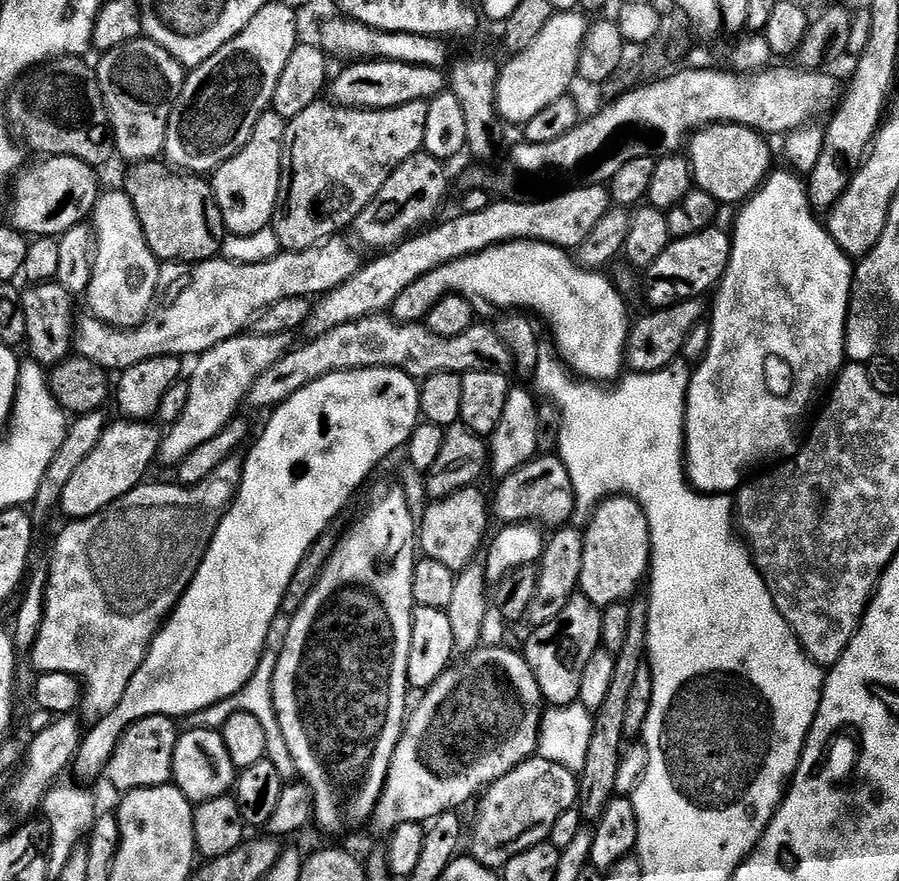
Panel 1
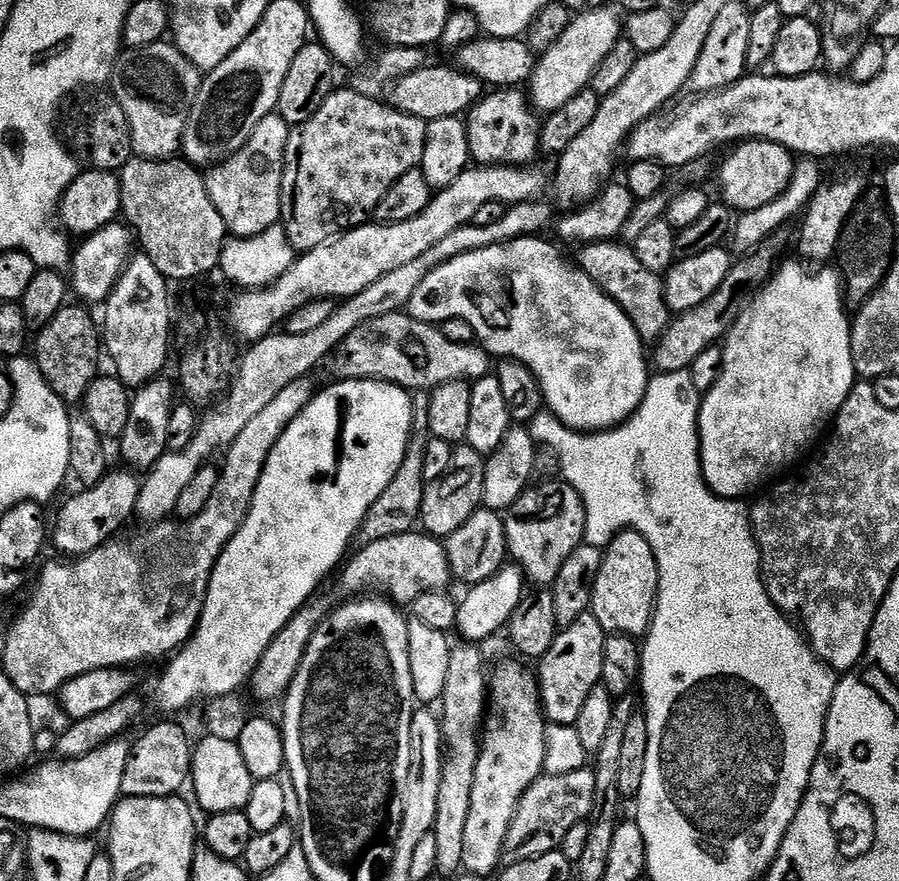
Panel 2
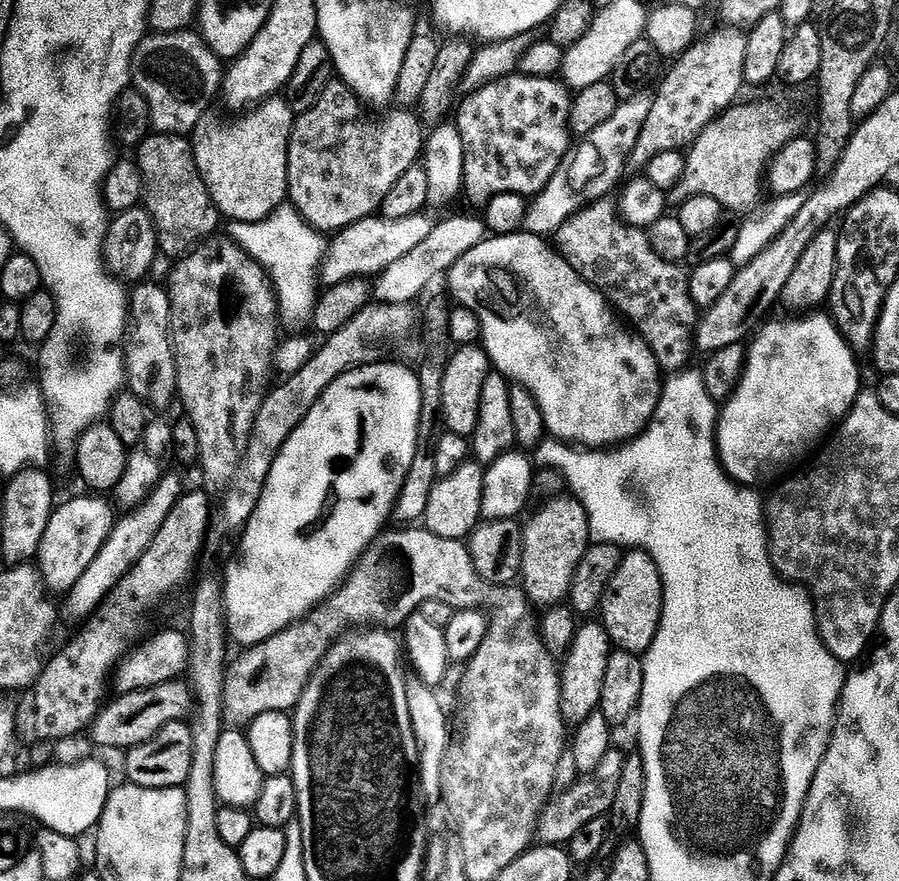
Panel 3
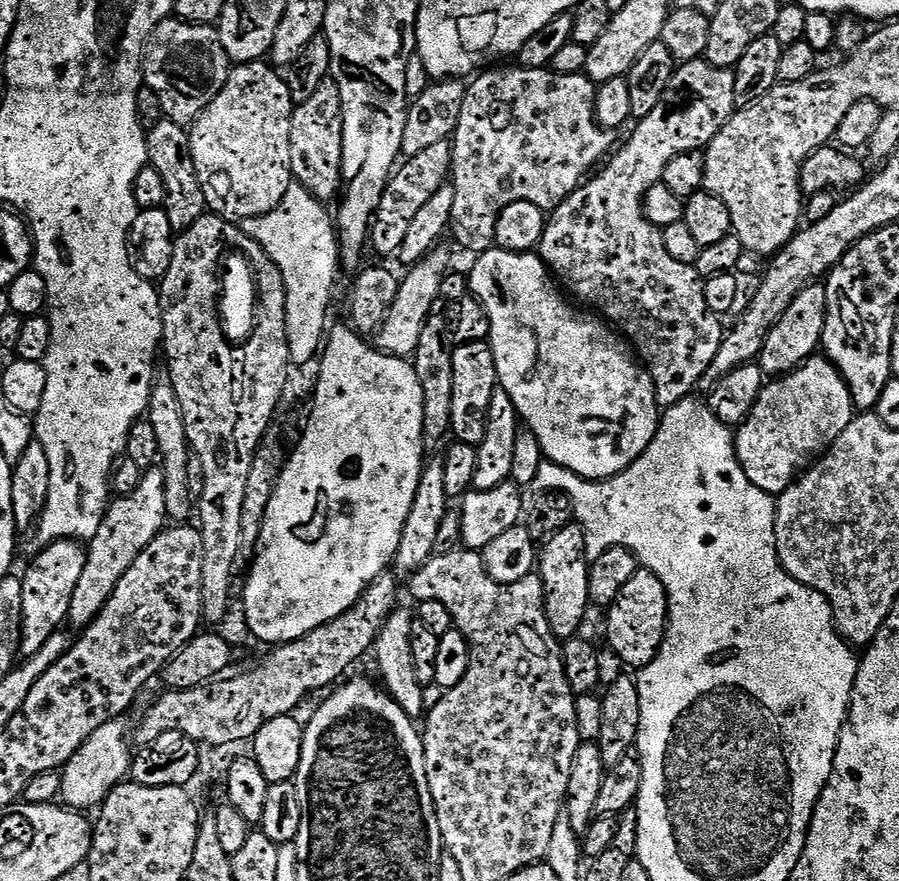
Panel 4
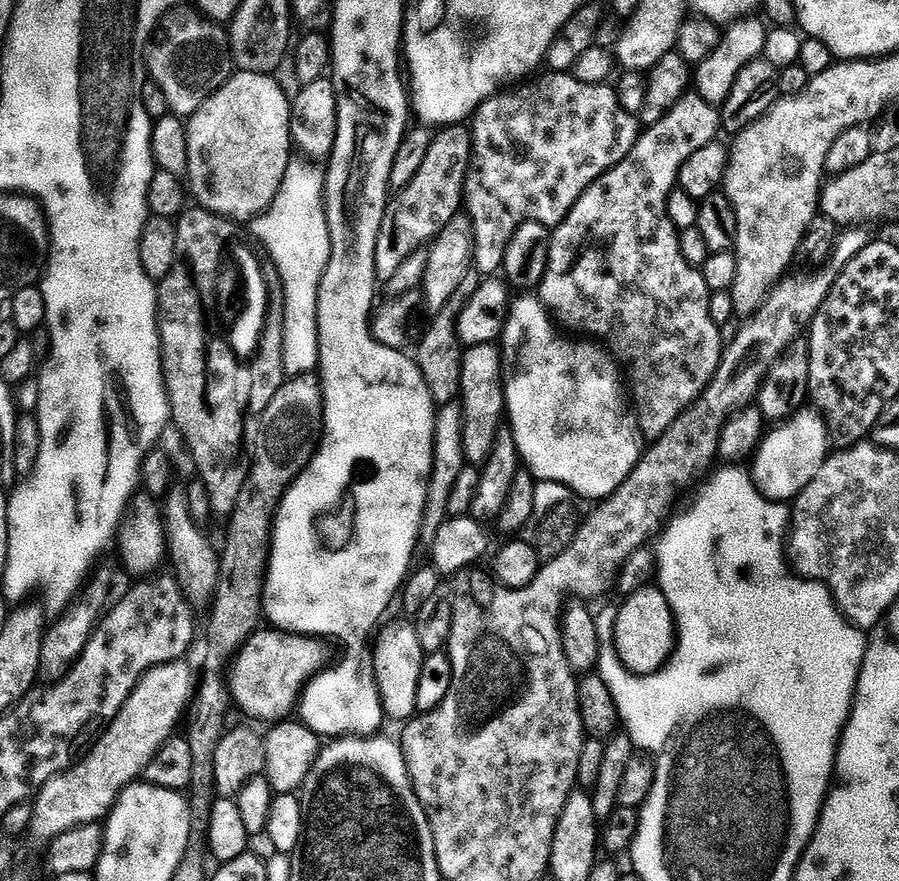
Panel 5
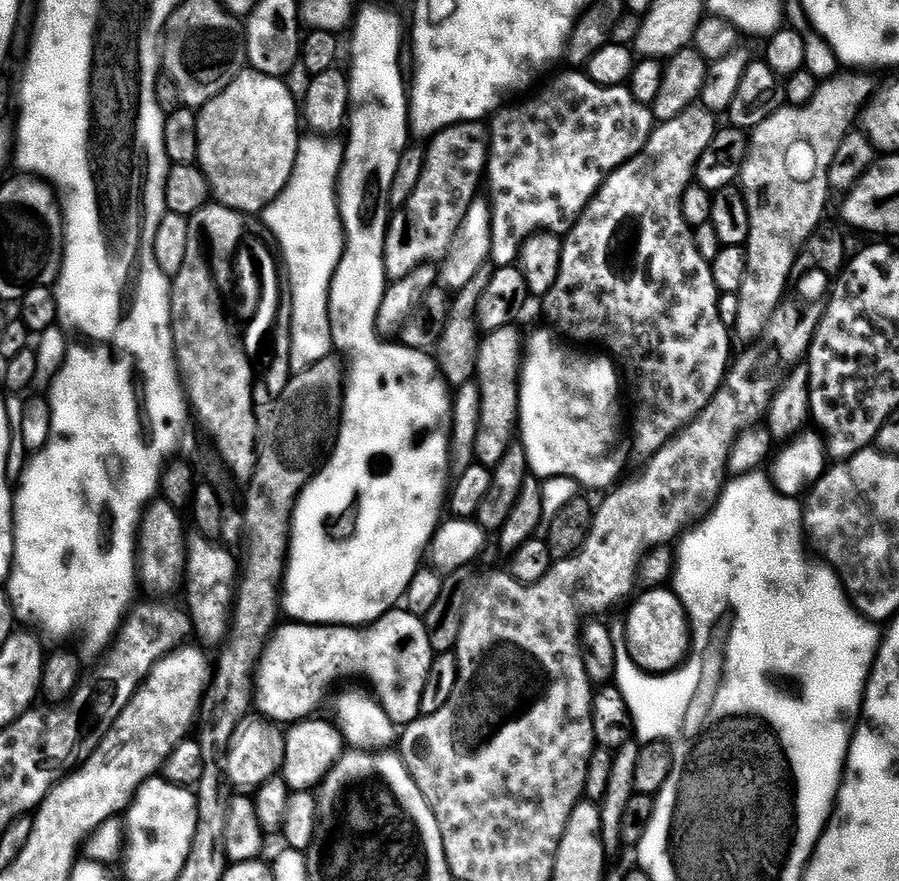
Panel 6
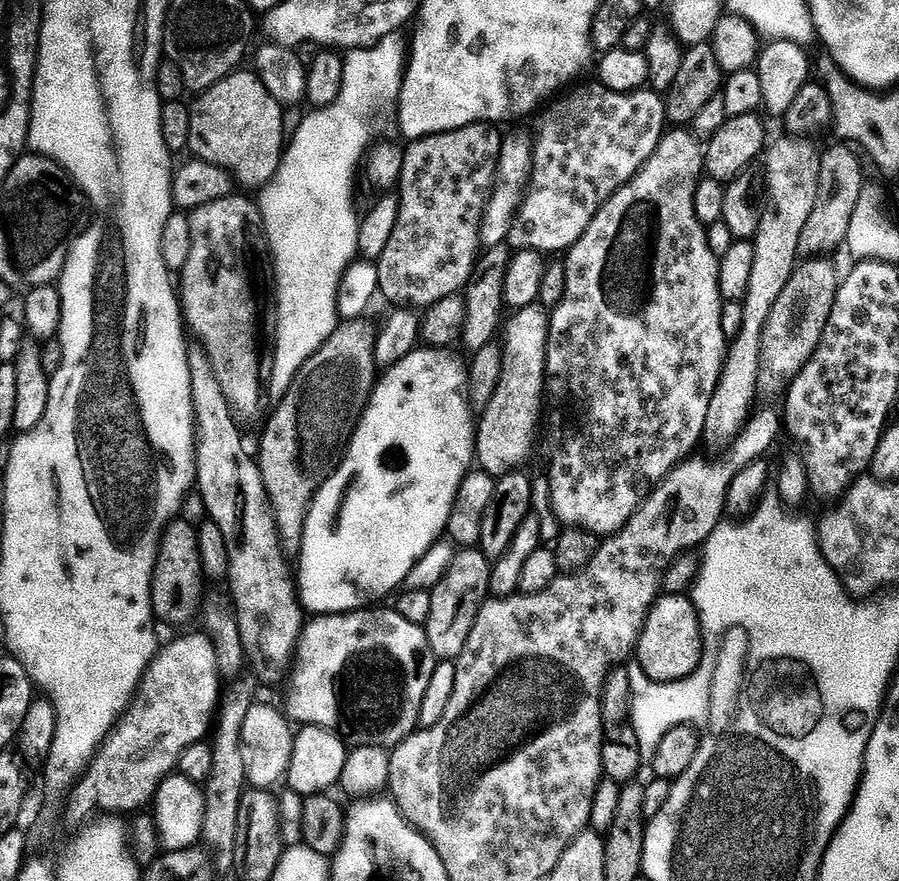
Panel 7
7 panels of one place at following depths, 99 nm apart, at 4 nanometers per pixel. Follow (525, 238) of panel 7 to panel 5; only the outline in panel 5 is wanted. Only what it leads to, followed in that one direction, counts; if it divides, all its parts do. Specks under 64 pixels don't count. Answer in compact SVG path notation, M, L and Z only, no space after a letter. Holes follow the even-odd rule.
M548 70L545 71L545 73L545 76L537 75L527 82L517 83L507 90L496 92L490 99L483 100L470 120L470 131L472 134L472 163L468 166L468 177L464 183L464 204L466 205L466 215L472 222L474 268L475 271L481 274L496 274L501 271L504 256L507 254L508 243L514 238L515 232L524 221L535 221L543 226L561 224L570 214L572 207L578 202L578 198L582 198L582 194L586 189L588 189L599 176L605 176L611 168L618 166L628 157L630 150L634 150L636 140L639 138L642 131L637 117L633 115L633 113L631 116L631 114L620 105L620 100L616 97L615 90L610 88L611 86L607 83L587 84L586 82L579 81L576 76L567 72L554 72Z

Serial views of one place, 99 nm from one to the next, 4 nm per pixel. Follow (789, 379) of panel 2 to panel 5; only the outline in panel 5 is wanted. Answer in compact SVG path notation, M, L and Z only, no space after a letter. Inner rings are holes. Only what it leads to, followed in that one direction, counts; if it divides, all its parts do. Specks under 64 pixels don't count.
M809 406L801 407L791 413L783 422L777 423L772 433L770 431L760 441L755 449L754 457L756 461L750 467L750 475L759 488L762 495L767 500L775 500L777 502L792 502L800 495L802 490L806 490L806 486L810 486L810 482L814 482L814 474L818 474L818 470L822 470L822 466L828 461L830 453L833 451L834 445L828 437L828 424Z

